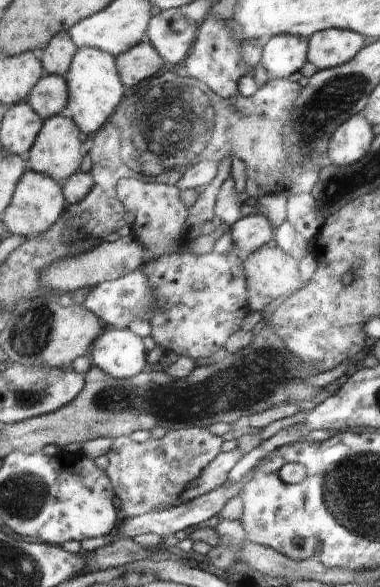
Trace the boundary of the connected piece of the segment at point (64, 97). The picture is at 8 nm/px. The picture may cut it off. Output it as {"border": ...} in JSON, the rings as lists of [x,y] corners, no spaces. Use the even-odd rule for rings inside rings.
{"border":[[[48,74],[39,79],[38,85],[26,100],[42,118],[48,119],[65,114],[69,103],[69,91],[67,80],[63,76]]]}

